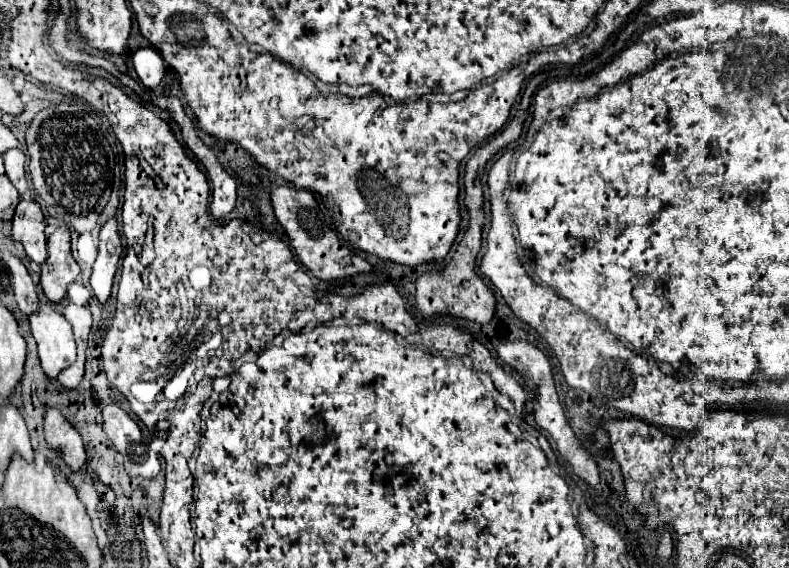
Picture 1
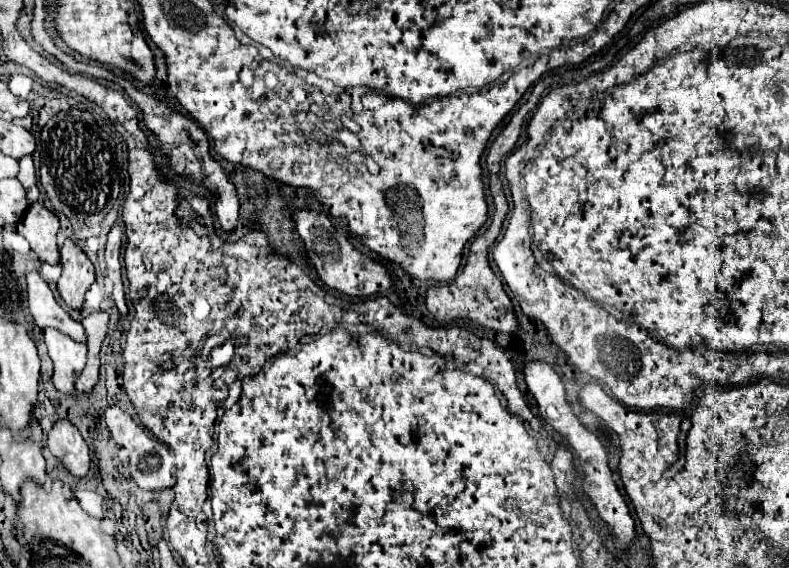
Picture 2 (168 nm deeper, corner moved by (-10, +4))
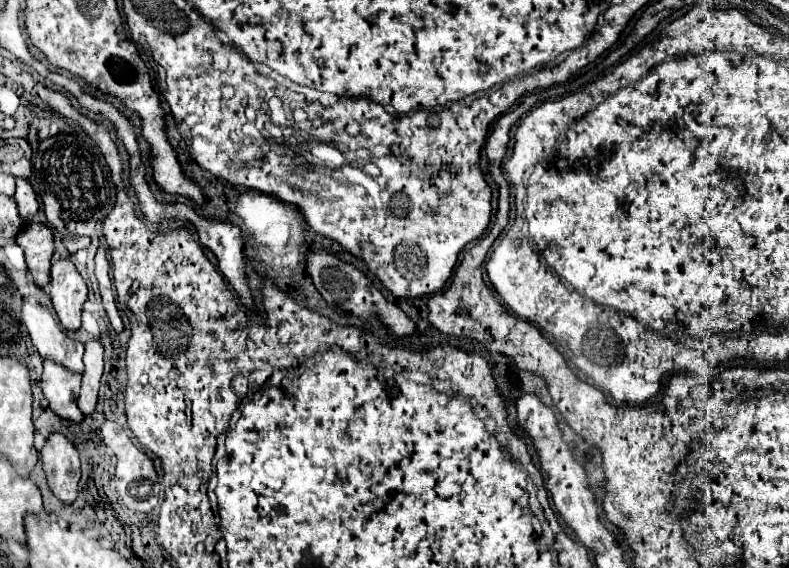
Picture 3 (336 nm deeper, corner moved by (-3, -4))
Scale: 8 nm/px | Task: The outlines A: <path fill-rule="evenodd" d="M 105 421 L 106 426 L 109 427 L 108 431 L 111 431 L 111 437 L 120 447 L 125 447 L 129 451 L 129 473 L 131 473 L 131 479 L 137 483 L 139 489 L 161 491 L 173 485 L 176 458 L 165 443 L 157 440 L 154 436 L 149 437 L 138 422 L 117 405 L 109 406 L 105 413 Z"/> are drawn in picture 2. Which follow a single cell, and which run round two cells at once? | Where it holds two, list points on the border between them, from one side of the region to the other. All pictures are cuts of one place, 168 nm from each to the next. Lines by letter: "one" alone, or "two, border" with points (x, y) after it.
A: one

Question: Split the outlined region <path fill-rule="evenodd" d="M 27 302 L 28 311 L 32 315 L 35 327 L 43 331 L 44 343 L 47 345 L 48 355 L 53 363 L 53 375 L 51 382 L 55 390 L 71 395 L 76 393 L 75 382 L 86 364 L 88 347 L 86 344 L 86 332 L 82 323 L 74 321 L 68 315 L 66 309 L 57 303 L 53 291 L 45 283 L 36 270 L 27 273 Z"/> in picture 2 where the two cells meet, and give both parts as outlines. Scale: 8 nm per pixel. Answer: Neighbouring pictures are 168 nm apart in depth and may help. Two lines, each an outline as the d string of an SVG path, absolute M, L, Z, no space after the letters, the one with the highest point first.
M36 270L27 273L28 311L35 327L40 331L55 329L75 342L86 344L86 332L82 323L74 321L66 309L57 303L53 291Z
M52 328L44 330L43 336L48 355L53 361L51 382L55 390L66 395L76 393L75 382L86 364L87 344L75 342Z

